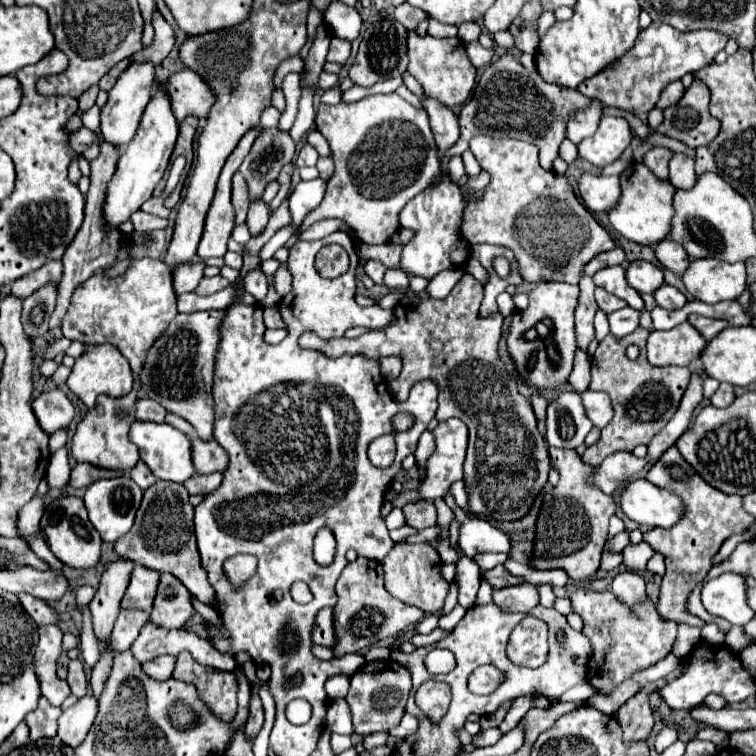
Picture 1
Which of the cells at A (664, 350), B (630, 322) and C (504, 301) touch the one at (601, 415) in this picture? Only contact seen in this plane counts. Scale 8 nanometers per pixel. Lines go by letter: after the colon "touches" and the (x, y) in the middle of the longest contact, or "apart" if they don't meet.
A: apart
B: apart
C: apart

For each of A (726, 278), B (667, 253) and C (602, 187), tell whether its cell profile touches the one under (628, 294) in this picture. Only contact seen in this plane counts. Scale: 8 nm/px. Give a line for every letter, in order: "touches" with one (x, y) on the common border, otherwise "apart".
A: apart
B: apart
C: apart

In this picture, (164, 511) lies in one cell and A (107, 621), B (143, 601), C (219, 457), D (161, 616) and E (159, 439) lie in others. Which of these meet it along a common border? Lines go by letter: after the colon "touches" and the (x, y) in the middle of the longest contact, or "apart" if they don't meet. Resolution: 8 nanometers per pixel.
A: touches (127, 559)
B: touches (147, 566)
C: touches (209, 473)
D: touches (179, 580)
E: touches (175, 481)

